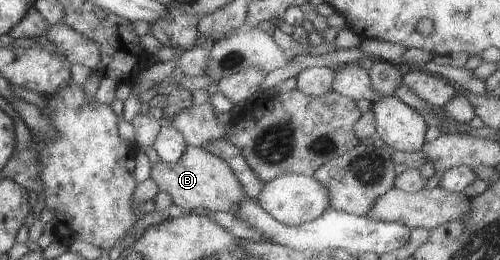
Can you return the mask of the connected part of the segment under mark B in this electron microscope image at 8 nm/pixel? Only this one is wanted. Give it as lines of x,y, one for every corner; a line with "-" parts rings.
186,145
176,162
168,164
159,160
150,165
149,178
156,183
159,191
167,192
171,202
180,206
185,213
226,211
238,216
237,206
247,197
227,162
202,147

